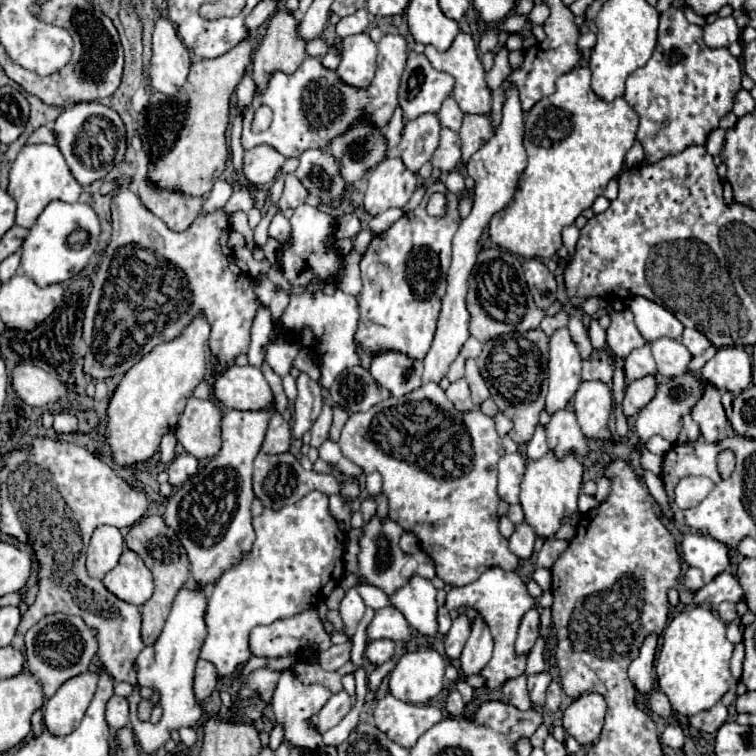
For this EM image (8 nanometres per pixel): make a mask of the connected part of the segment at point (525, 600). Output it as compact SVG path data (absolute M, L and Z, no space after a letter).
M488 568L476 582L468 584L468 586L460 586L452 588L446 596L444 605L449 611L459 608L474 608L476 612L480 612L494 636L494 656L488 662L488 666L484 666L484 670L480 672L480 676L486 680L486 688L496 690L500 688L506 680L512 680L520 674L524 674L526 670L526 654L516 654L514 650L514 640L516 640L516 630L518 630L518 622L524 616L526 610L534 608L536 602L534 598L528 594L526 584L522 582L522 578L516 572L506 572L502 568Z

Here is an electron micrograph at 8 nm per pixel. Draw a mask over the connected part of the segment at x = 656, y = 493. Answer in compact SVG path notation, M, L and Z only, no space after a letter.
M644 470L644 472L642 472L642 478L644 478L650 494L654 496L654 500L660 504L662 512L664 512L664 514L672 514L672 512L670 512L670 504L668 504L668 496L666 496L666 492L664 492L664 484L662 484L660 476Z

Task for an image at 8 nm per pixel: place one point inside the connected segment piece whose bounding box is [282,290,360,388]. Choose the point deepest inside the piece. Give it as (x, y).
(334, 319)

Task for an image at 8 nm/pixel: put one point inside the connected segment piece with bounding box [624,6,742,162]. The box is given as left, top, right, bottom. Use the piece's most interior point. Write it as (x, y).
(680, 94)

